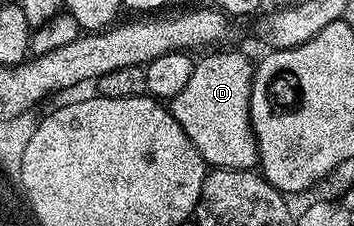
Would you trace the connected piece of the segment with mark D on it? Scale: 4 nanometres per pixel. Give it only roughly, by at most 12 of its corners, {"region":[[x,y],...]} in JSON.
{"region":[[205,53],[170,99],[209,167],[260,161],[254,62]]}

